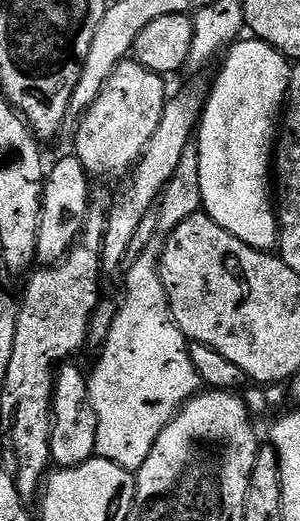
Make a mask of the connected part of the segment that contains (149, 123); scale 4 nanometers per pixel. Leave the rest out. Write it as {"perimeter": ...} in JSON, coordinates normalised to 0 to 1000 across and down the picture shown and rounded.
{"perimeter":[[[423,113],[400,119],[387,136],[347,159],[320,198],[270,219],[260,250],[247,255],[243,299],[267,305],[303,342],[407,340],[443,326],[493,282],[493,267],[520,259],[547,205],[560,192],[543,142],[510,140],[463,117]]]}

